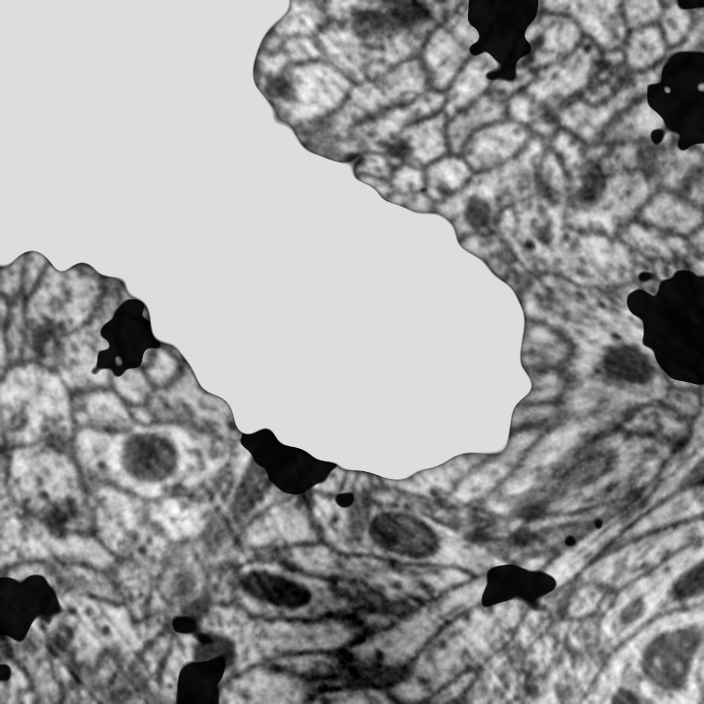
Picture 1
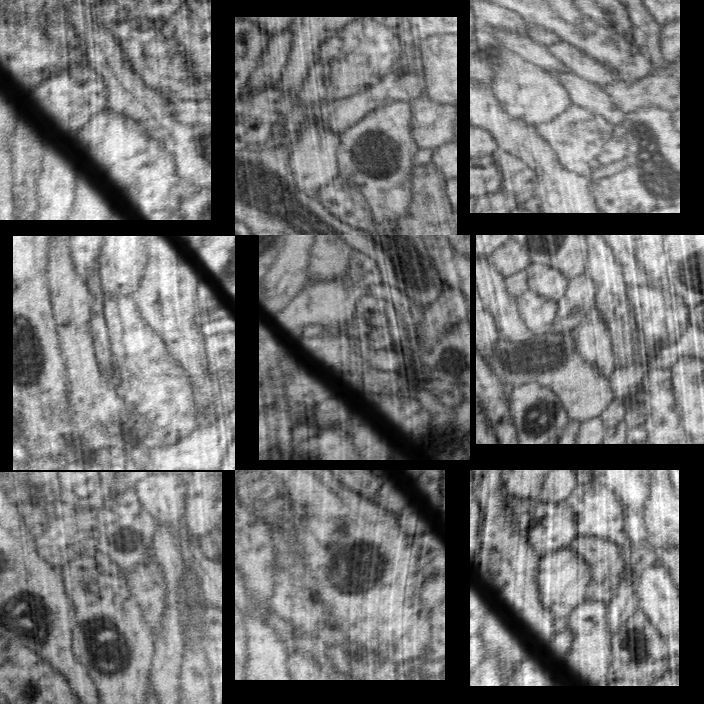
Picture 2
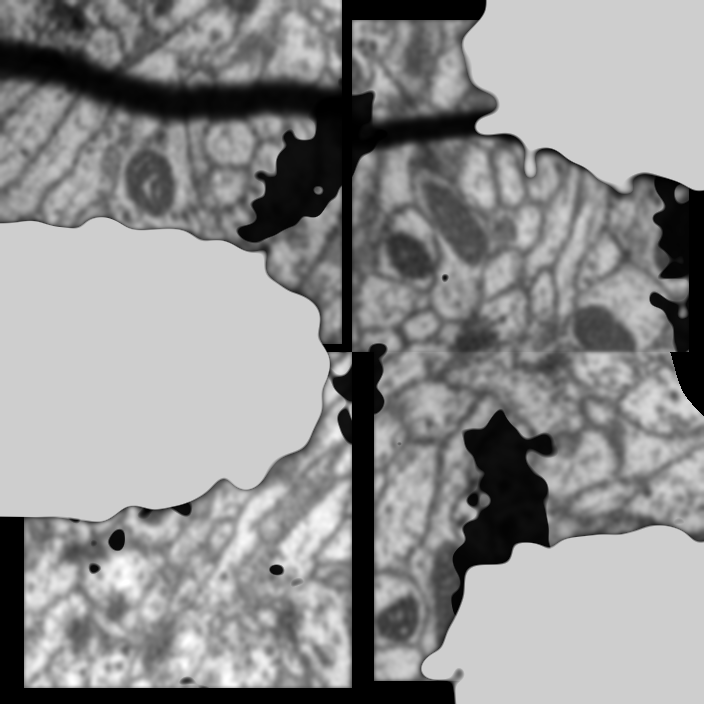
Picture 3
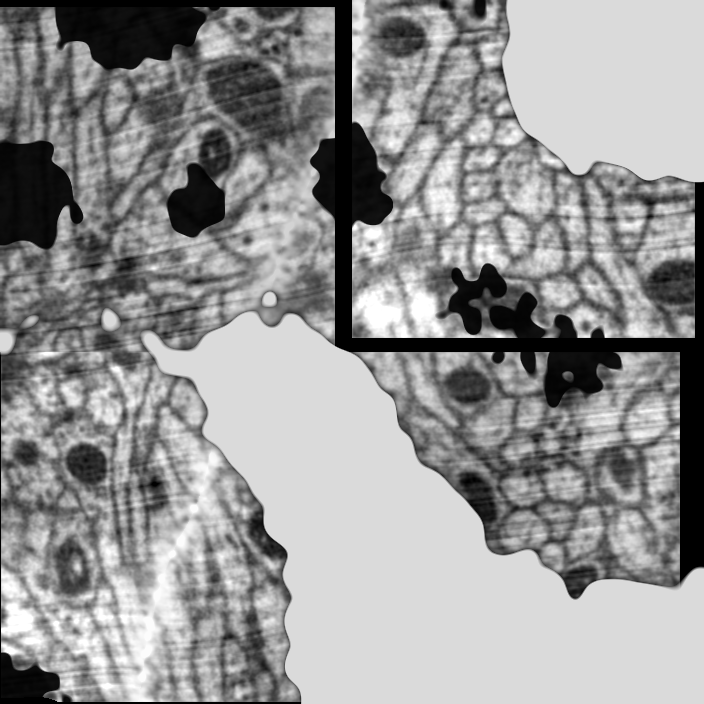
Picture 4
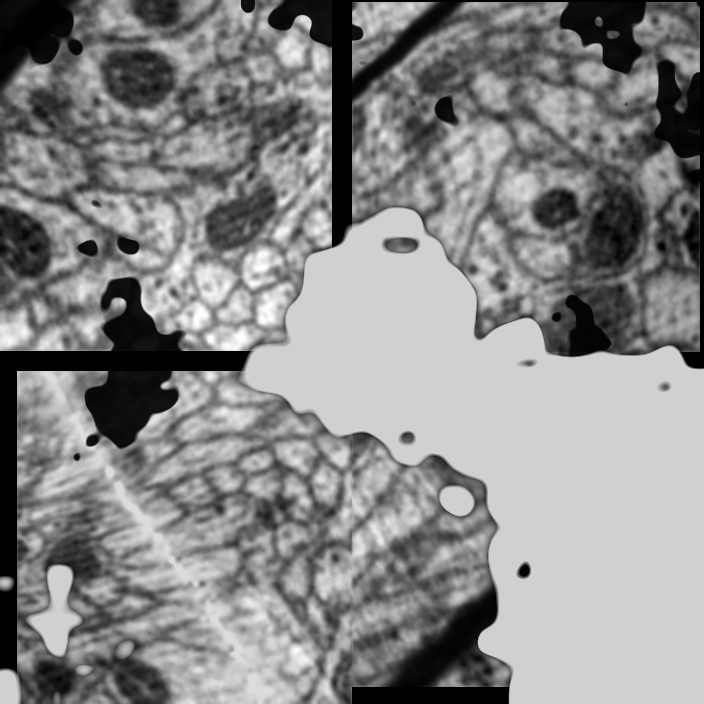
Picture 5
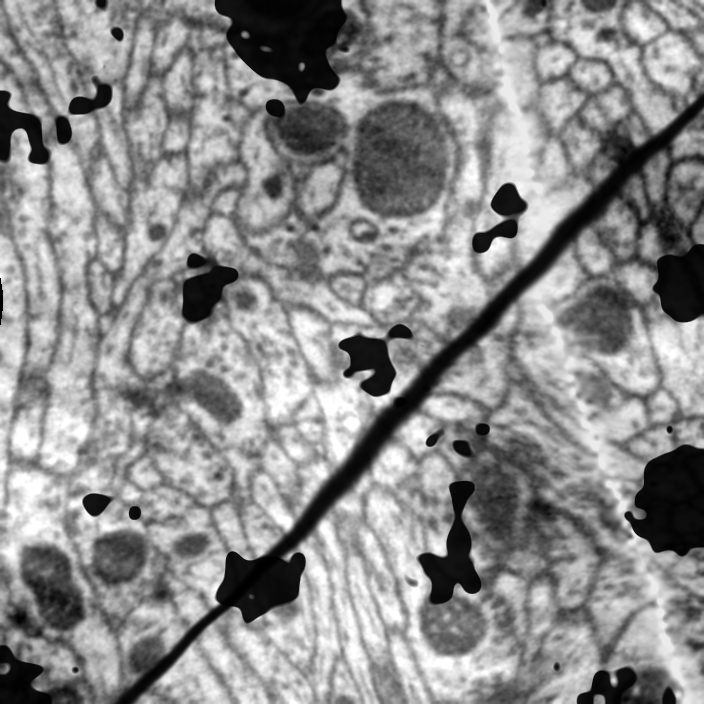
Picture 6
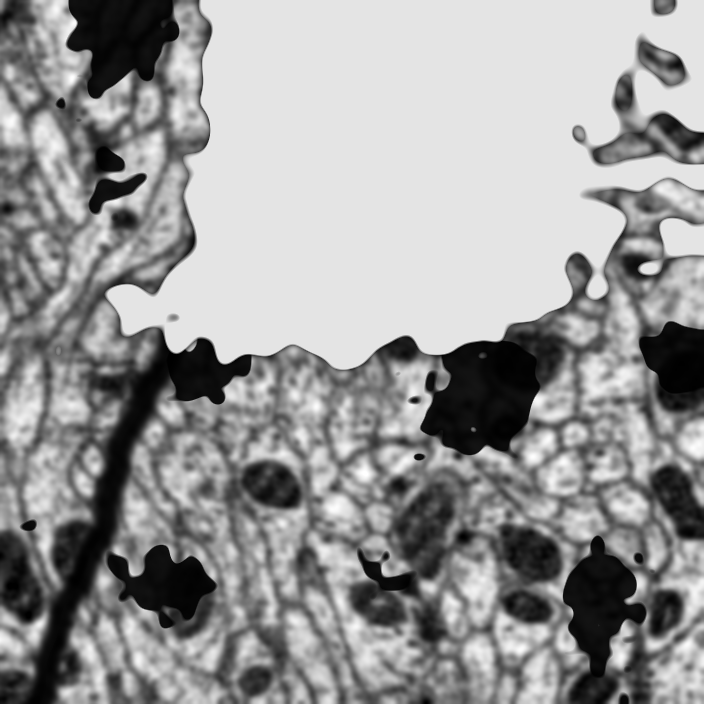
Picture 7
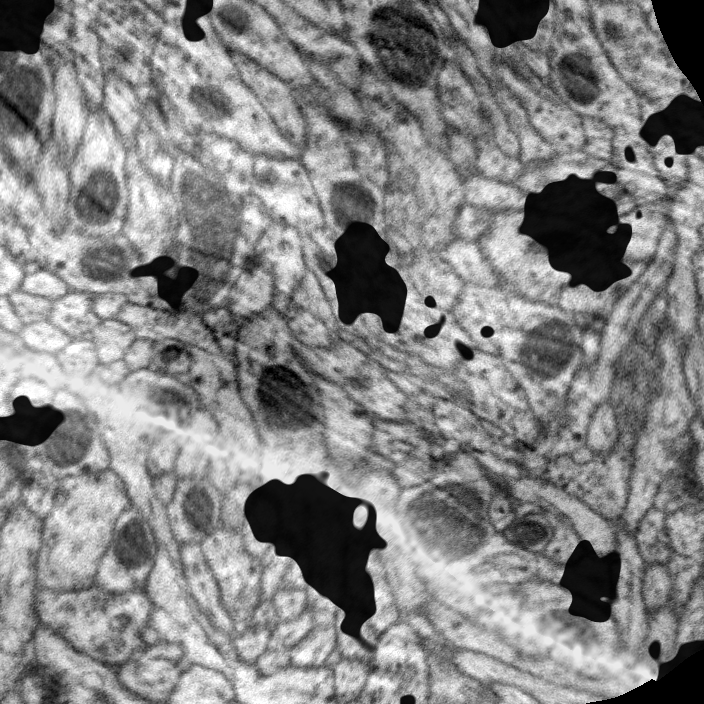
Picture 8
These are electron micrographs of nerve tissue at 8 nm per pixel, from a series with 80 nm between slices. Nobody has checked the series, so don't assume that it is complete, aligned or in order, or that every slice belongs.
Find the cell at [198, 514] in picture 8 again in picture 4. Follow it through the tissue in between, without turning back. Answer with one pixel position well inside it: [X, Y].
[550, 252]

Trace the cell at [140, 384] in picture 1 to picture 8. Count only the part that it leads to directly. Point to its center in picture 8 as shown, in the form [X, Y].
[314, 648]

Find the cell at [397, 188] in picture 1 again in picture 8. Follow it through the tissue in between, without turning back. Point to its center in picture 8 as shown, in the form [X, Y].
[112, 339]

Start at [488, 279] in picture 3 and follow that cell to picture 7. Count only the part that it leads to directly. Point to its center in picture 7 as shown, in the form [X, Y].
[576, 328]

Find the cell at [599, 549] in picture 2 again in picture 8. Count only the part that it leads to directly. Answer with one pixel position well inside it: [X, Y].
[31, 309]

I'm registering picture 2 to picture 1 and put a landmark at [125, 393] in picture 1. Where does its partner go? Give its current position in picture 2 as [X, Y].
[437, 155]

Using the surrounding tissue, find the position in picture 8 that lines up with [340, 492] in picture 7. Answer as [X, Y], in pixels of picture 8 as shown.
[294, 223]

